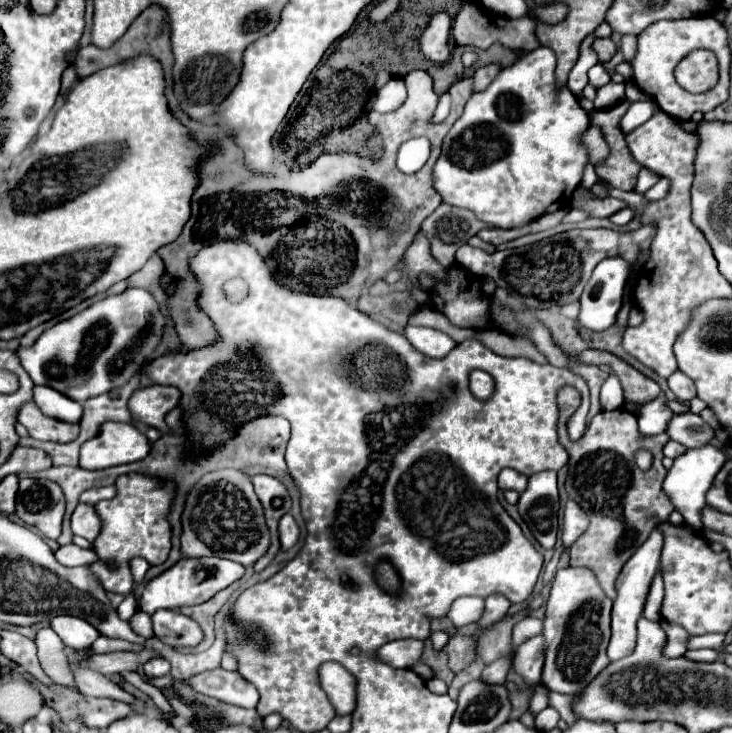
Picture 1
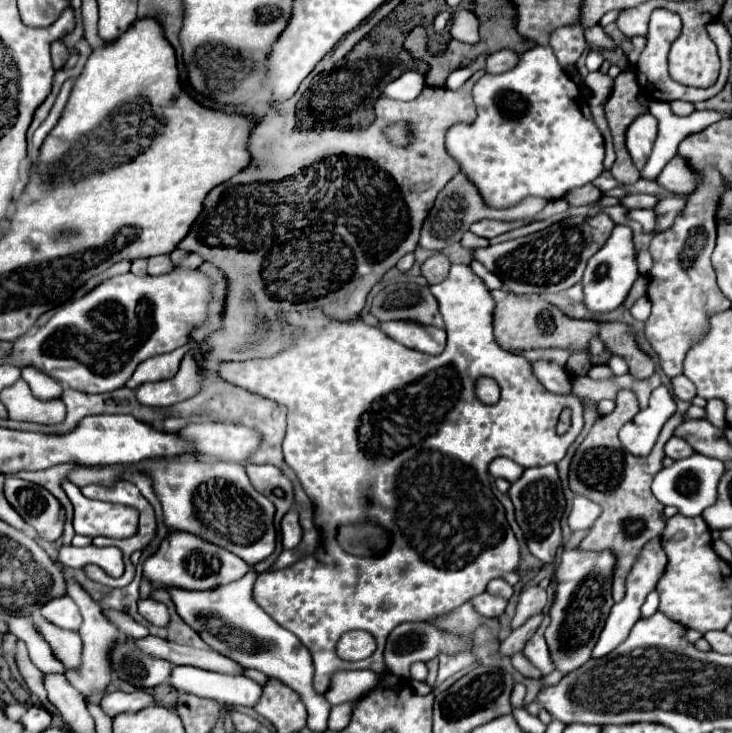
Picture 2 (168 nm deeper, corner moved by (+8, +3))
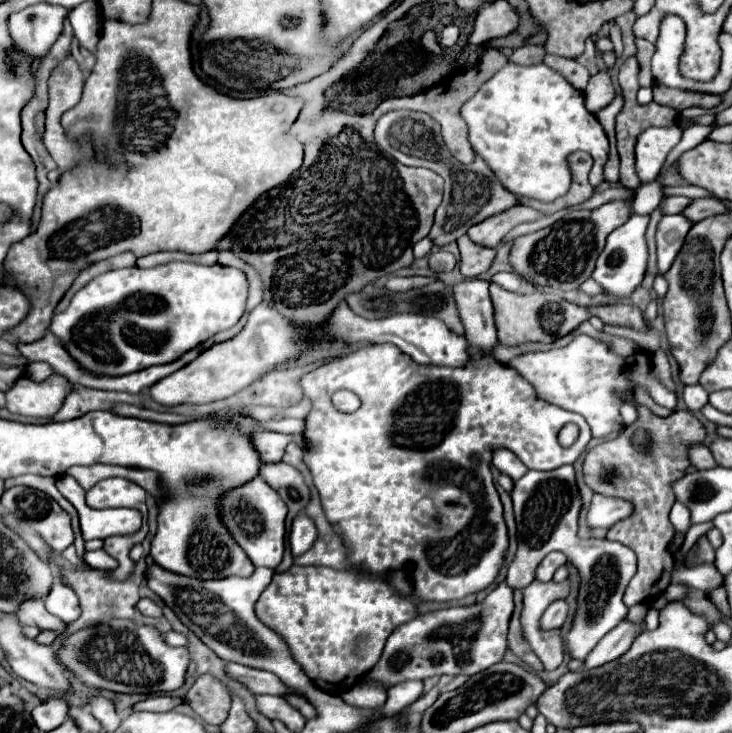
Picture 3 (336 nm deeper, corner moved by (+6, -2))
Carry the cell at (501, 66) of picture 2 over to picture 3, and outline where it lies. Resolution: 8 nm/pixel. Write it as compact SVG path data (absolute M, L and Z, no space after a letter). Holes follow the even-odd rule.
M521 46L521 48L517 48L509 56L509 60L515 62L515 64L527 66L527 64L539 64L539 62L543 62L545 54L547 54L545 46Z

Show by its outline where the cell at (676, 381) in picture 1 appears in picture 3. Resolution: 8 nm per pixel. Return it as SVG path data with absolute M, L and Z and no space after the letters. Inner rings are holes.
M695 384L695 386L685 386L683 398L685 398L687 408L689 408L691 412L695 412L695 410L701 410L701 408L709 402L709 392L707 392L703 386L699 386L699 384Z

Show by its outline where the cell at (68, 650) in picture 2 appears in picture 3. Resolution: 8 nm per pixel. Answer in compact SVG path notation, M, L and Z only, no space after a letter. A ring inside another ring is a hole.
M31 598L31 600L23 600L23 606L19 606L17 612L21 624L25 626L39 626L43 630L57 630L57 634L65 632L65 624L63 620L59 620L57 616L49 614L45 608L45 600L43 598Z

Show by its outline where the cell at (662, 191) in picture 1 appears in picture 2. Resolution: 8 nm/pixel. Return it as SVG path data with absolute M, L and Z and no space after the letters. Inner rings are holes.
M677 155L665 165L661 175L657 177L657 183L675 195L687 195L695 189L697 179L697 173L687 165L683 157Z

